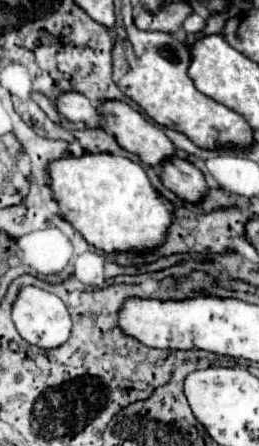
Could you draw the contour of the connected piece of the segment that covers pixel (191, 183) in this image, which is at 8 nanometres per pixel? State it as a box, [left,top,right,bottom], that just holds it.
[161,158,207,204]

